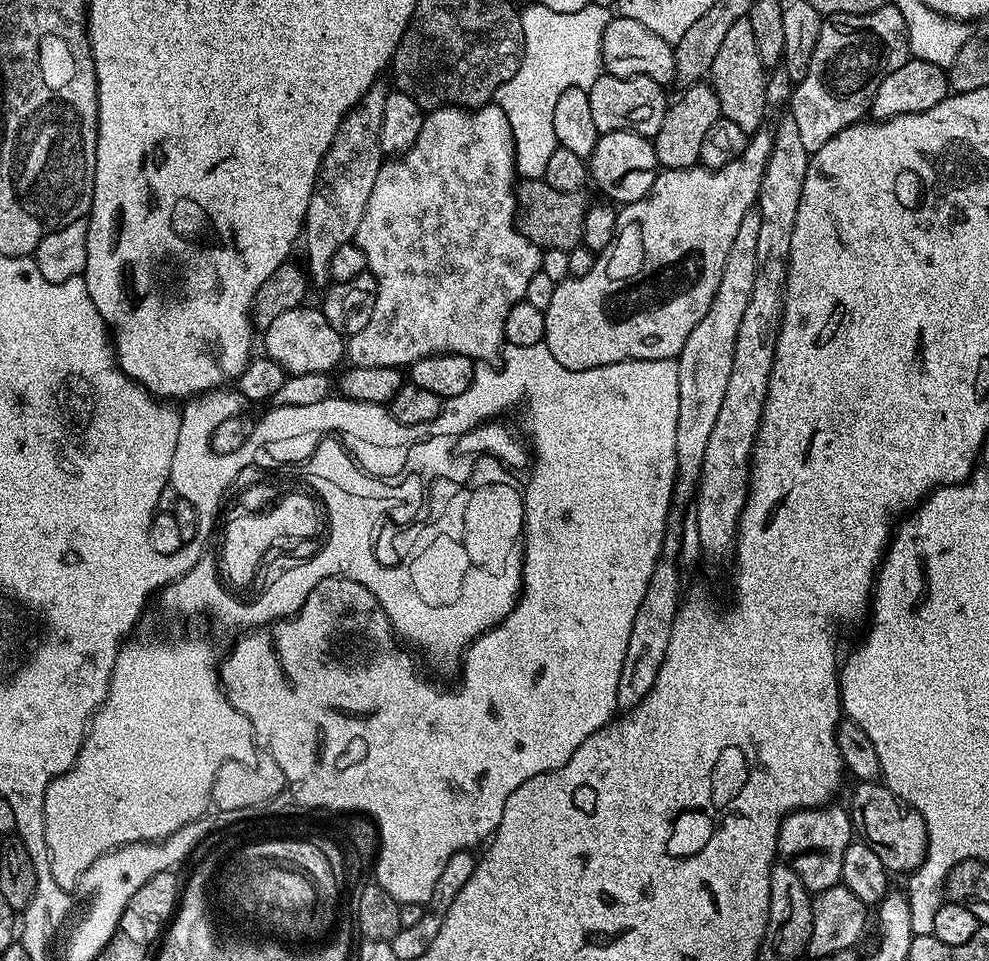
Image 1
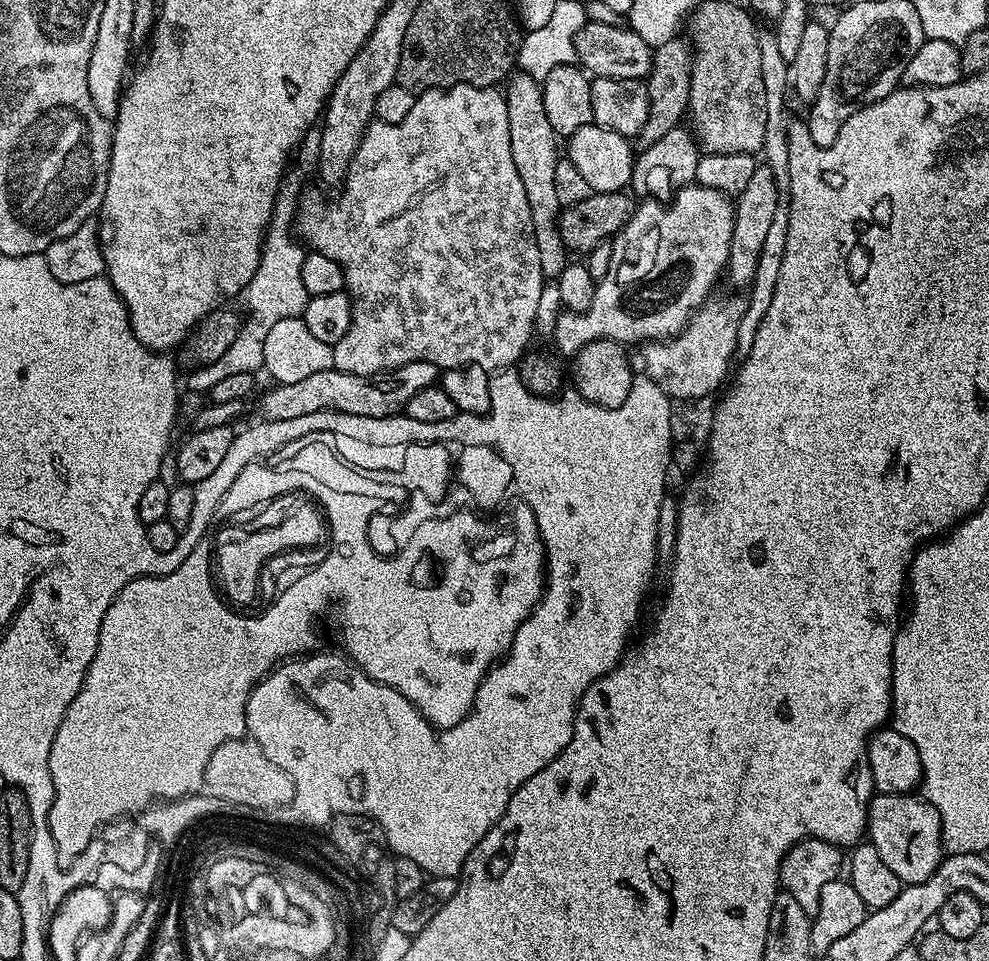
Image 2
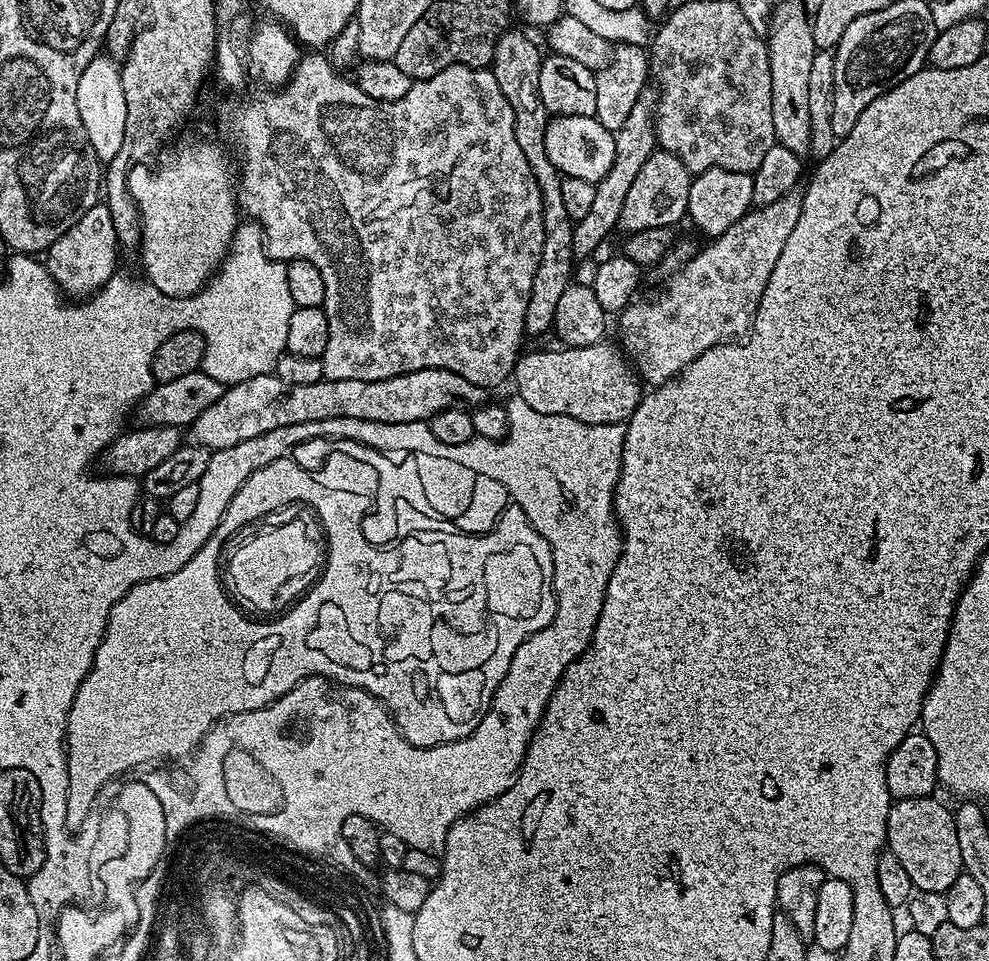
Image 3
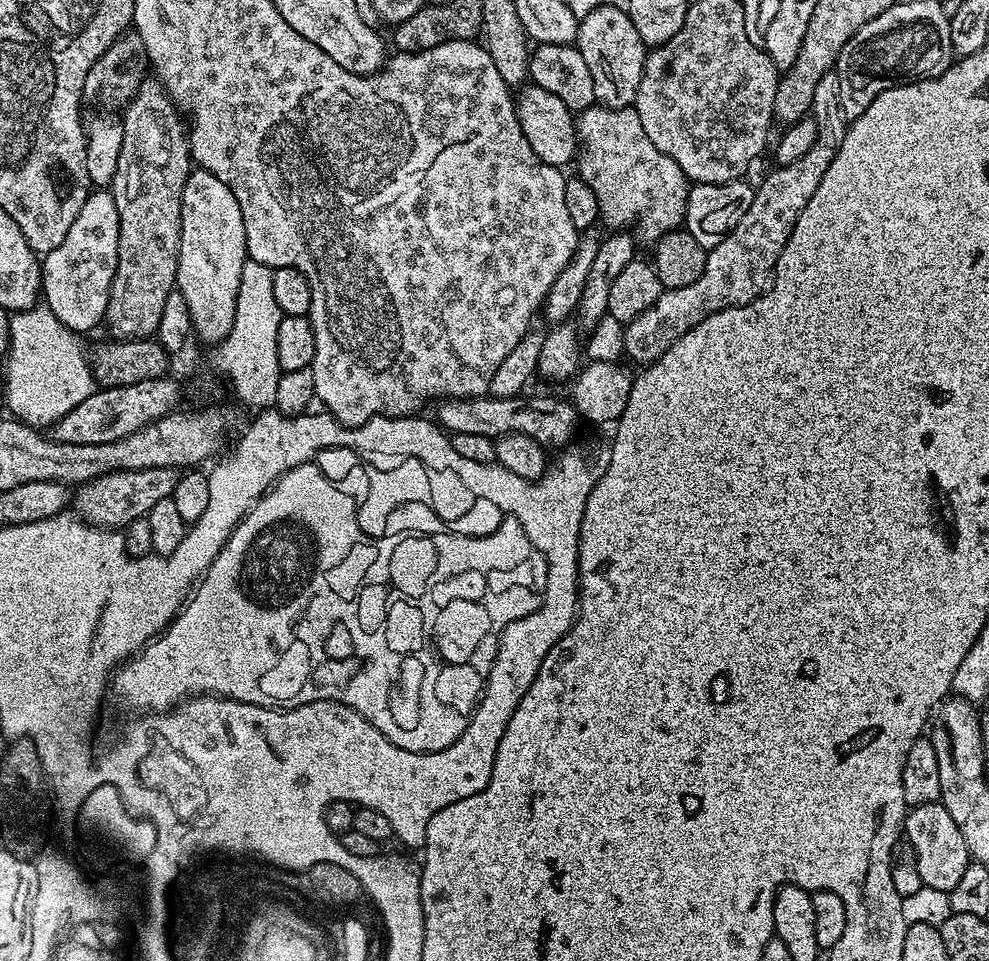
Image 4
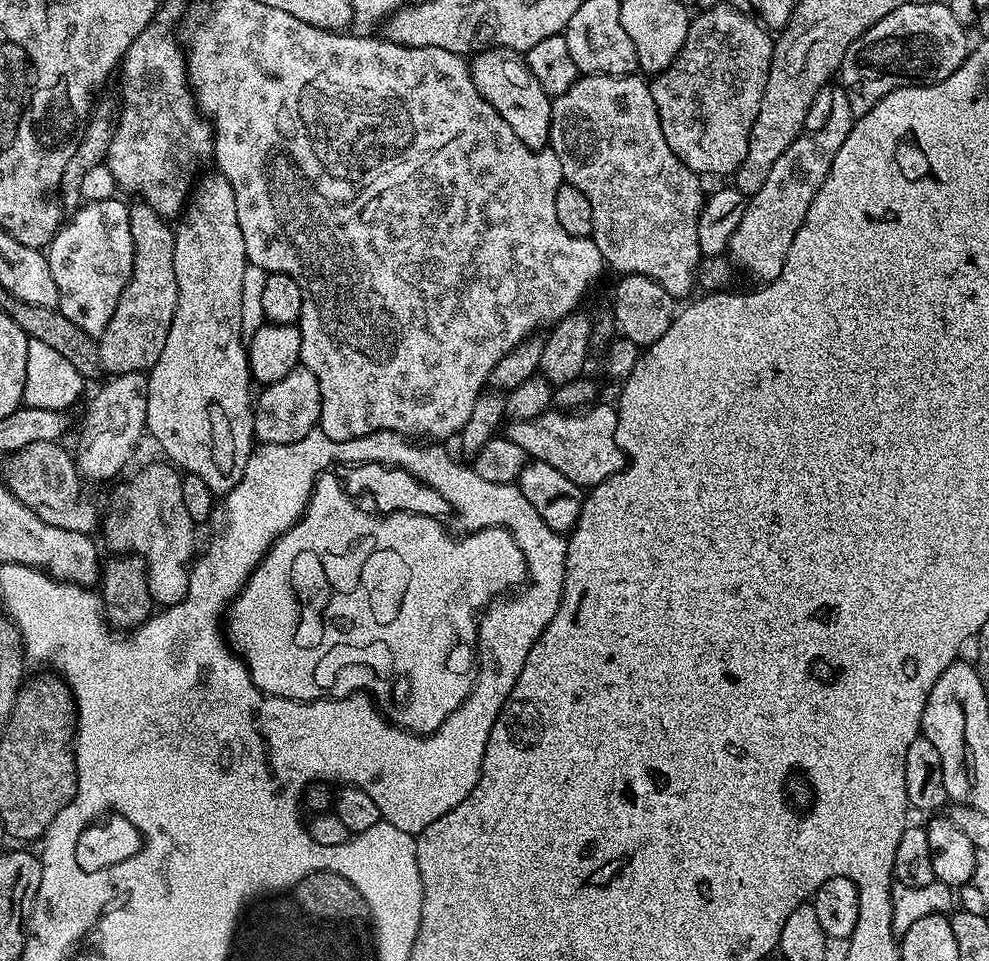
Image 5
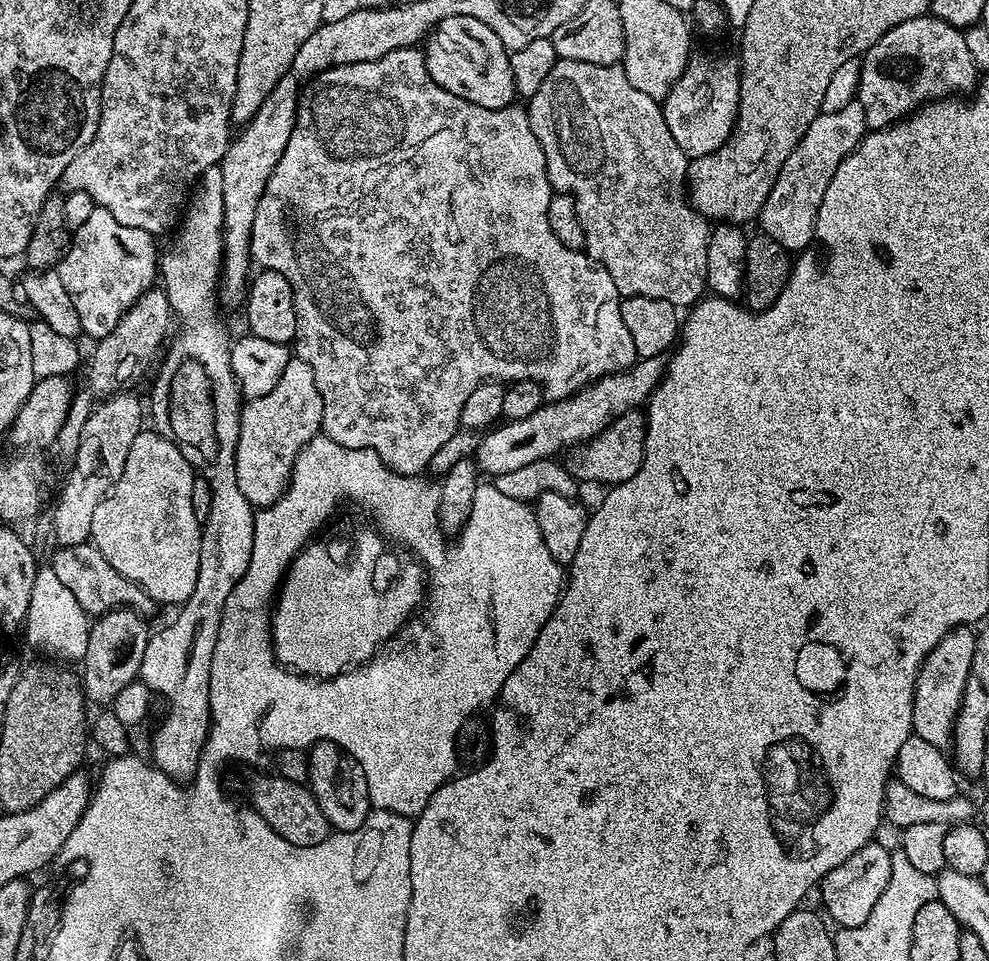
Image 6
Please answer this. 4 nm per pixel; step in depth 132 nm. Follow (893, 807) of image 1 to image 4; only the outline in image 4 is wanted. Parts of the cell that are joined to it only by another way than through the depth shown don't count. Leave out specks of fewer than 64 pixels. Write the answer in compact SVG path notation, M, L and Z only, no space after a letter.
M939 802L909 807L908 815L904 817L903 835L907 847L914 850L914 858L918 862L918 878L922 878L924 887L946 893L954 890L970 863L970 857L962 833L954 818L950 818L950 810L946 810Z

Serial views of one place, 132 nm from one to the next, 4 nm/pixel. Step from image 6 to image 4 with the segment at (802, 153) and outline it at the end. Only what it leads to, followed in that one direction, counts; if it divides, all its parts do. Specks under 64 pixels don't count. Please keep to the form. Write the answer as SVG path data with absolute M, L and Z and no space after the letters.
M835 70L822 74L822 78L818 78L818 86L814 86L810 119L816 124L814 146L810 146L810 150L806 150L806 154L802 154L802 158L798 158L798 162L773 167L773 172L761 184L758 184L754 202L750 202L750 210L746 210L746 214L742 214L738 226L734 226L734 230L730 230L730 234L726 234L726 238L722 238L722 242L718 242L718 246L707 249L706 270L702 274L702 278L698 278L698 282L690 282L690 286L670 288L661 292L658 302L654 302L654 306L650 306L650 310L646 310L638 318L631 320L629 324L623 325L624 356L628 360L632 359L634 363L640 364L639 366L653 364L655 360L662 358L662 354L666 354L666 350L670 350L670 346L674 342L678 342L678 338L682 338L682 334L686 334L691 328L698 326L710 314L714 314L718 310L749 304L768 291L778 258L794 230L794 222L798 222L798 214L806 206L806 202L810 202L810 198L814 198L814 190L818 190L823 176L826 175L826 170L830 170L830 162L834 162L834 154L838 150L838 146L844 141L846 121L842 110L838 74Z

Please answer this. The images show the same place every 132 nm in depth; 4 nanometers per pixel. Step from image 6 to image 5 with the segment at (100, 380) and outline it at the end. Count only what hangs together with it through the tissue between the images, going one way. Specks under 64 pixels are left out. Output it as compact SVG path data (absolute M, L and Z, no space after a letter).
M143 202L128 209L130 238L134 242L134 266L106 330L98 338L100 366L113 377L131 372L147 373L162 358L178 302L178 282L174 278L176 233L165 217Z

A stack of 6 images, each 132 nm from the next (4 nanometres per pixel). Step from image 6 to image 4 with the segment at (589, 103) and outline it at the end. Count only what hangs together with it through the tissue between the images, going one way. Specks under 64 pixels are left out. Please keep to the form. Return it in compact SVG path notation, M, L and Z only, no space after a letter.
M593 106L575 117L576 139L578 141L578 165L580 164L579 179L594 190L594 198L598 198L600 220L608 230L628 230L631 224L636 224L635 235L648 243L655 245L665 234L679 229L684 222L686 206L688 205L688 189L690 181L688 175L650 138L646 138L646 130L642 128L642 118L638 118L635 107L605 108Z

